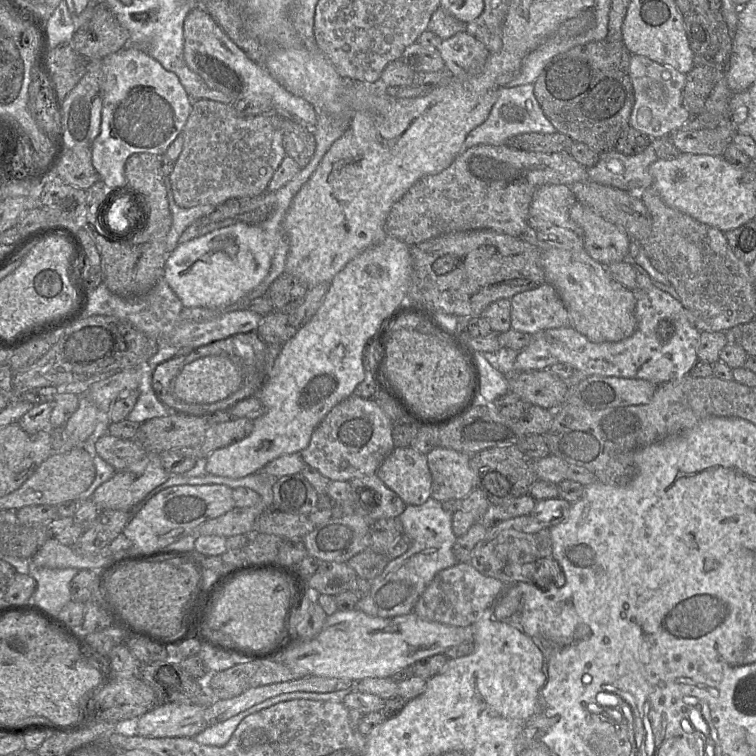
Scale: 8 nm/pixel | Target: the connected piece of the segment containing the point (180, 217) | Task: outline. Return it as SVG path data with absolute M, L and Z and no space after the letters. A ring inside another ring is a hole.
M169 176L164 177L164 183L167 190L167 198L172 214L172 224L167 235L166 249L171 253L179 244L179 238L184 230L195 220L208 216L216 209L217 205L197 205L185 208L177 205L174 200L172 186Z

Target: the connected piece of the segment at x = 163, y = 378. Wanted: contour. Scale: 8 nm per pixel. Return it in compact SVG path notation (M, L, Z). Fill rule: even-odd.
M178 355L174 359L162 362L154 371L152 379L152 388L159 398L170 409L184 410L197 415L204 415L211 411L221 410L226 407L228 401L216 405L202 405L195 403L186 403L180 400L173 391L176 377L182 369L192 361L188 361L186 355Z

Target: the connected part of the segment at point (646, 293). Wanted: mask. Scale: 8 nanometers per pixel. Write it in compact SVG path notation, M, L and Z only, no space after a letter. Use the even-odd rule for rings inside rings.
M654 285L645 290L636 289L635 299L637 328L629 338L619 342L593 343L571 326L543 330L533 334L529 345L519 352L514 363L514 372L547 370L553 364L563 363L587 376L642 379L657 385L689 375L698 360L700 331L690 322L680 300Z

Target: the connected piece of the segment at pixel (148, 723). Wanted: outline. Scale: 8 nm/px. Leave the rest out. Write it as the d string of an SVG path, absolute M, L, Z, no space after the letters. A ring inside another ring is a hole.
M160 703L138 718L137 735L152 738L194 738L208 727L204 718L205 709L194 704Z

